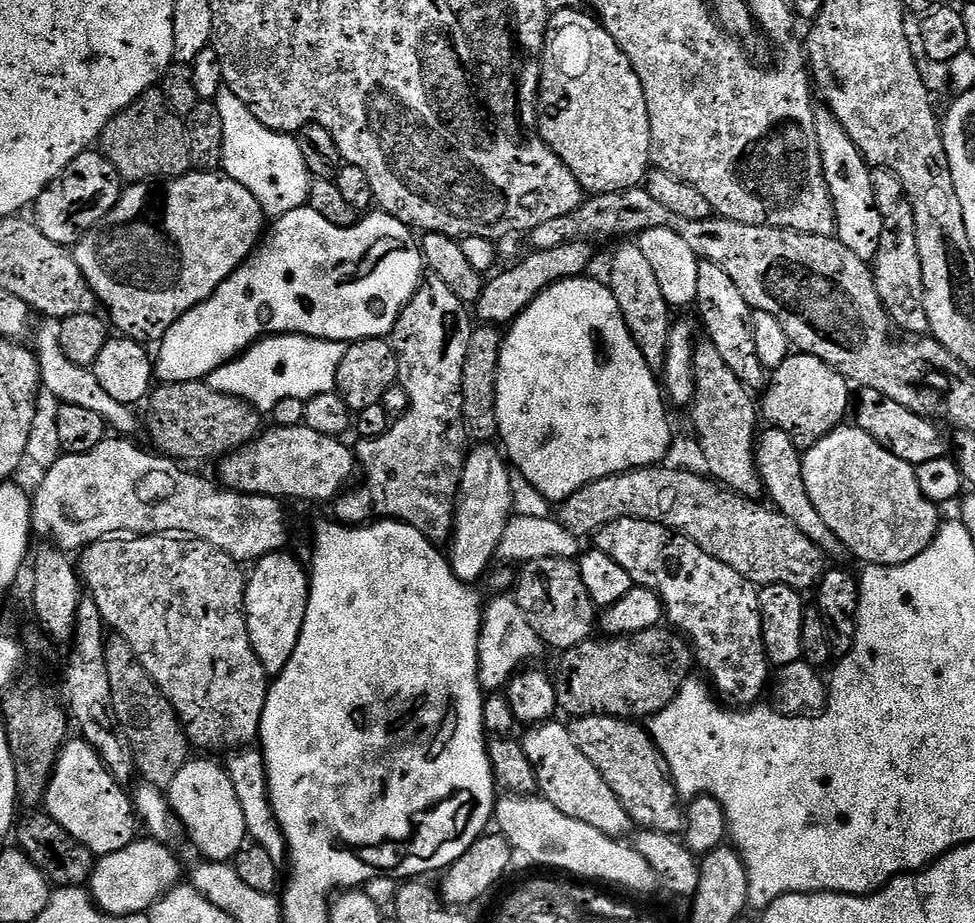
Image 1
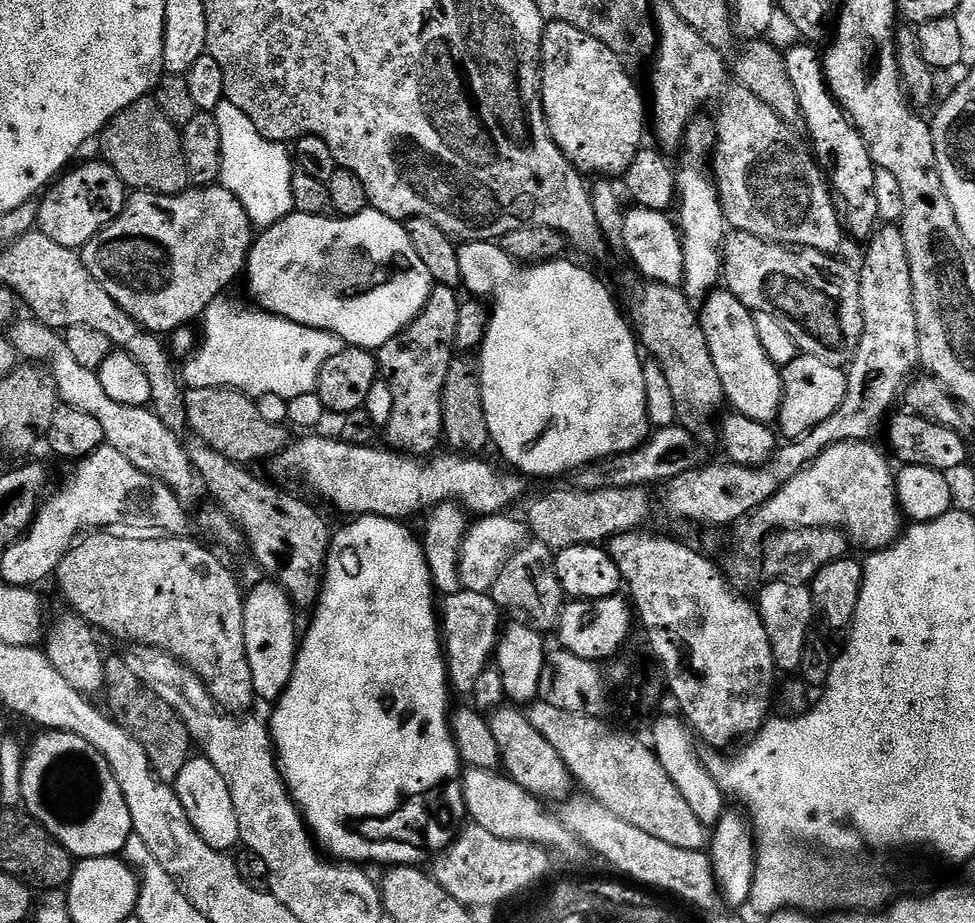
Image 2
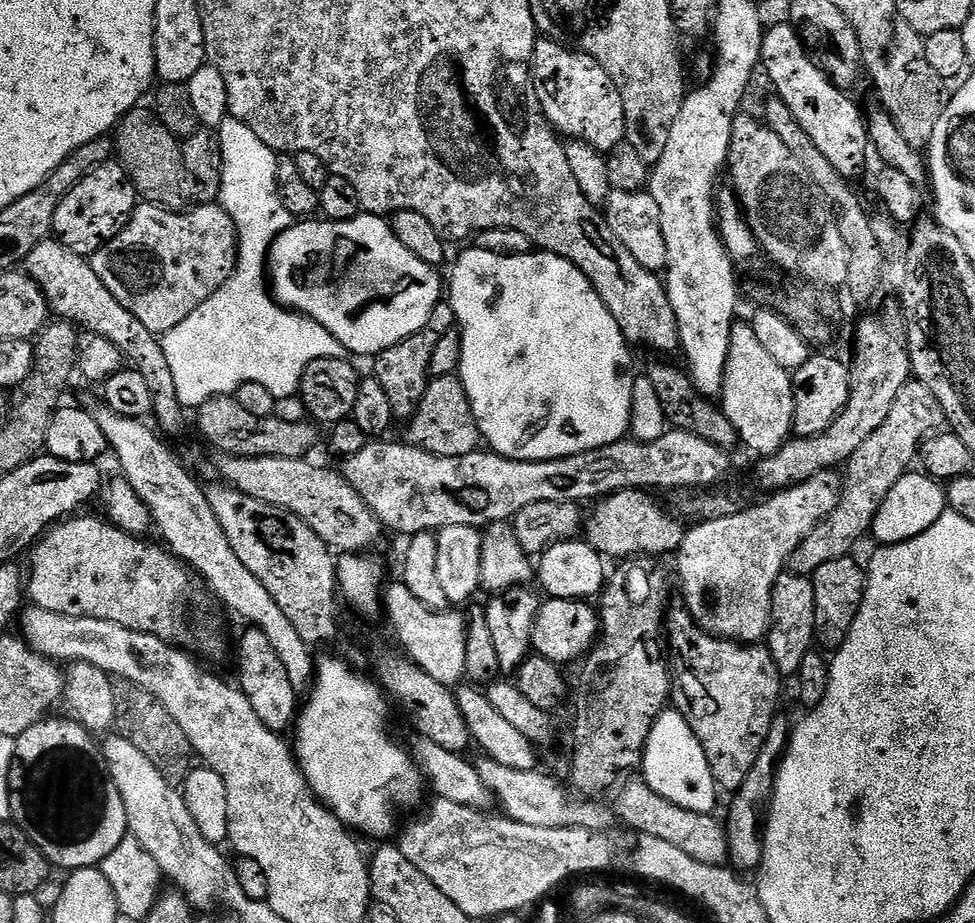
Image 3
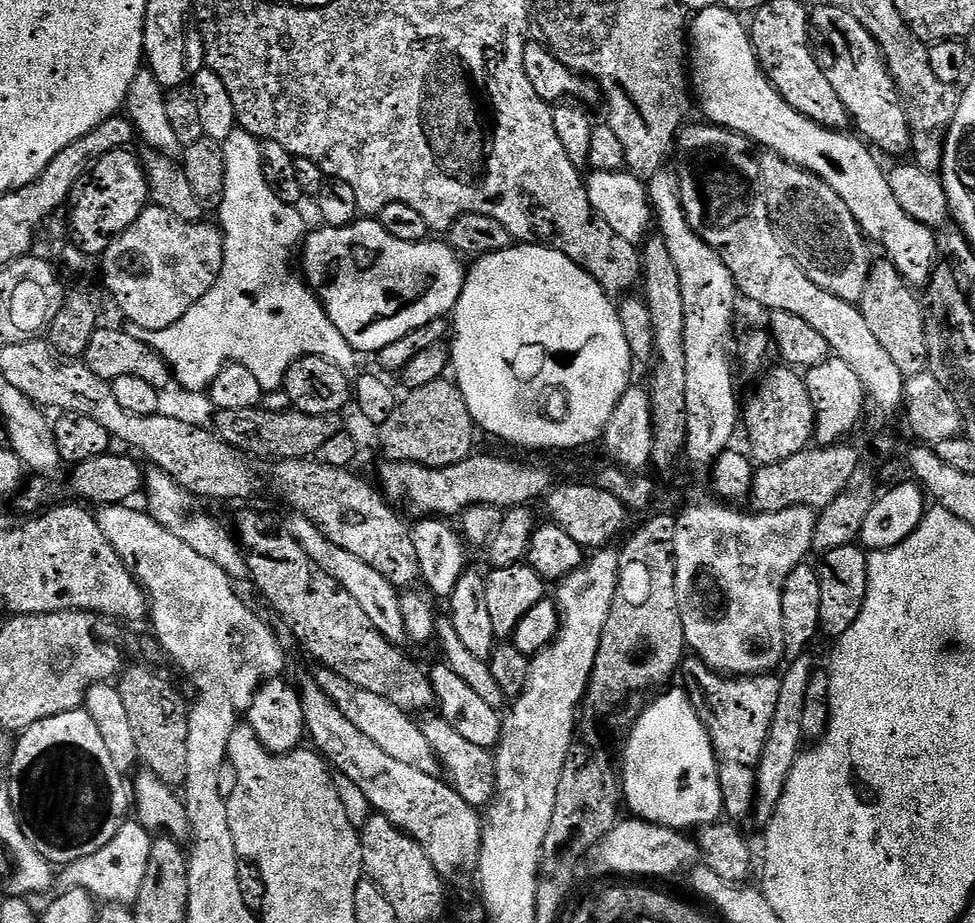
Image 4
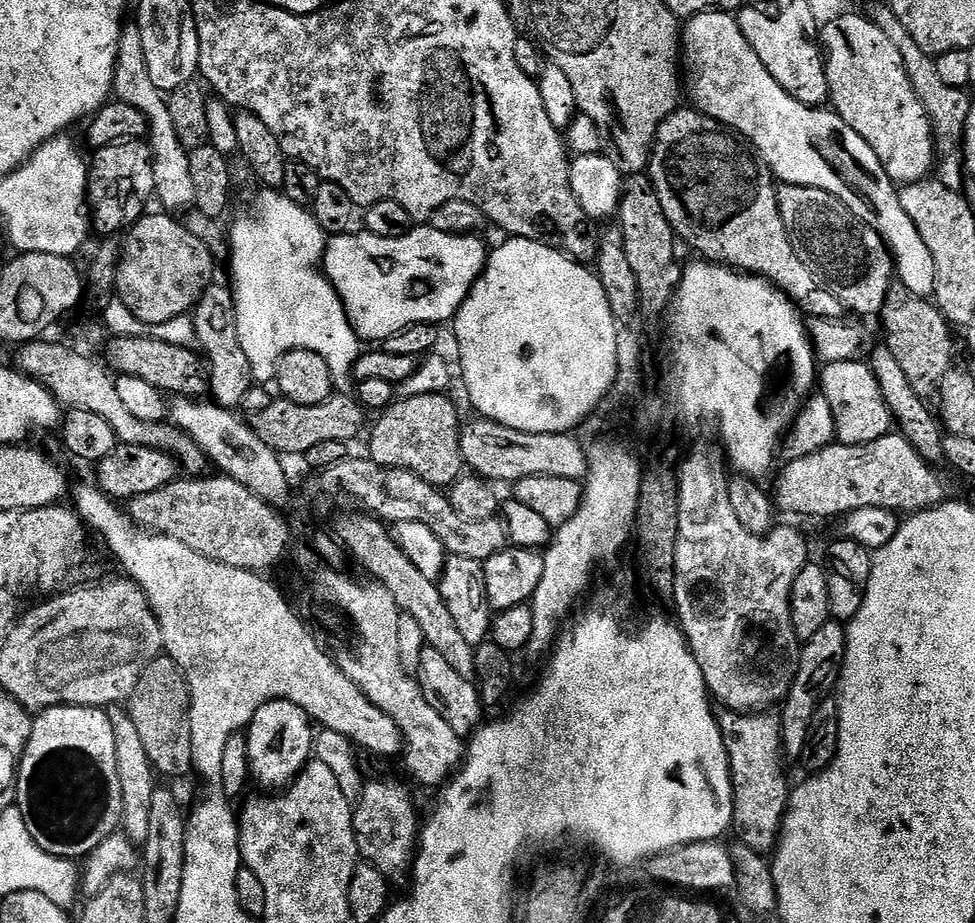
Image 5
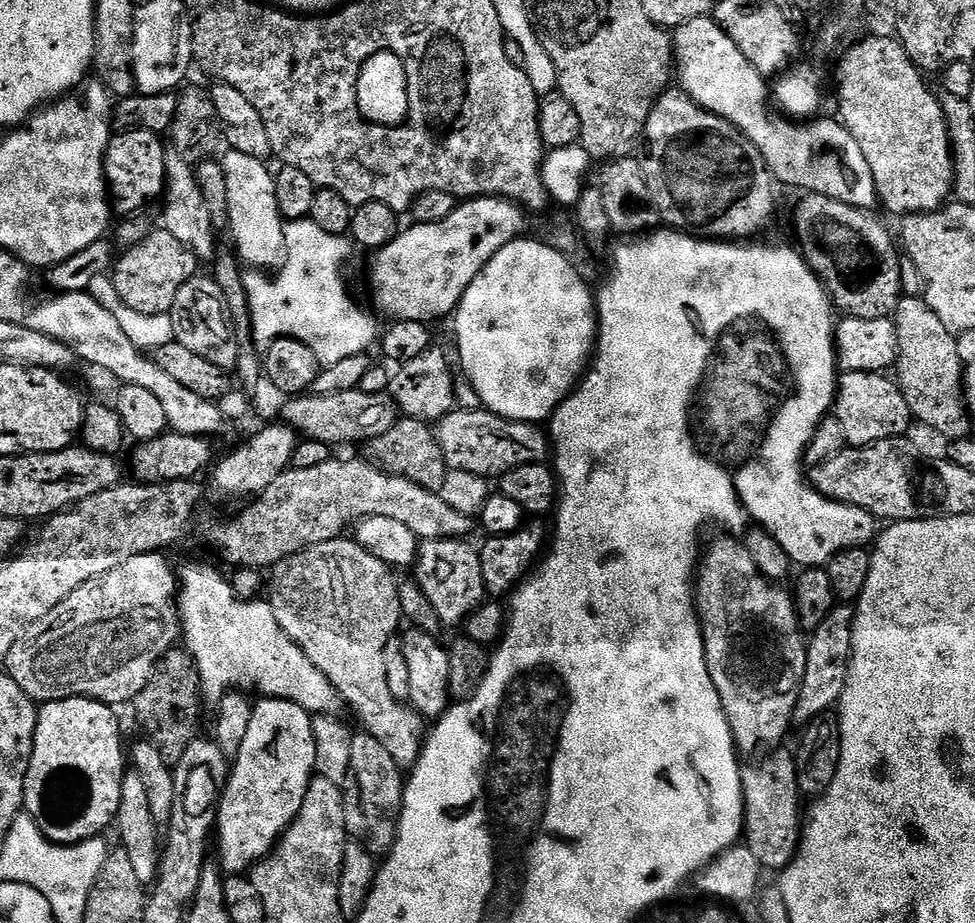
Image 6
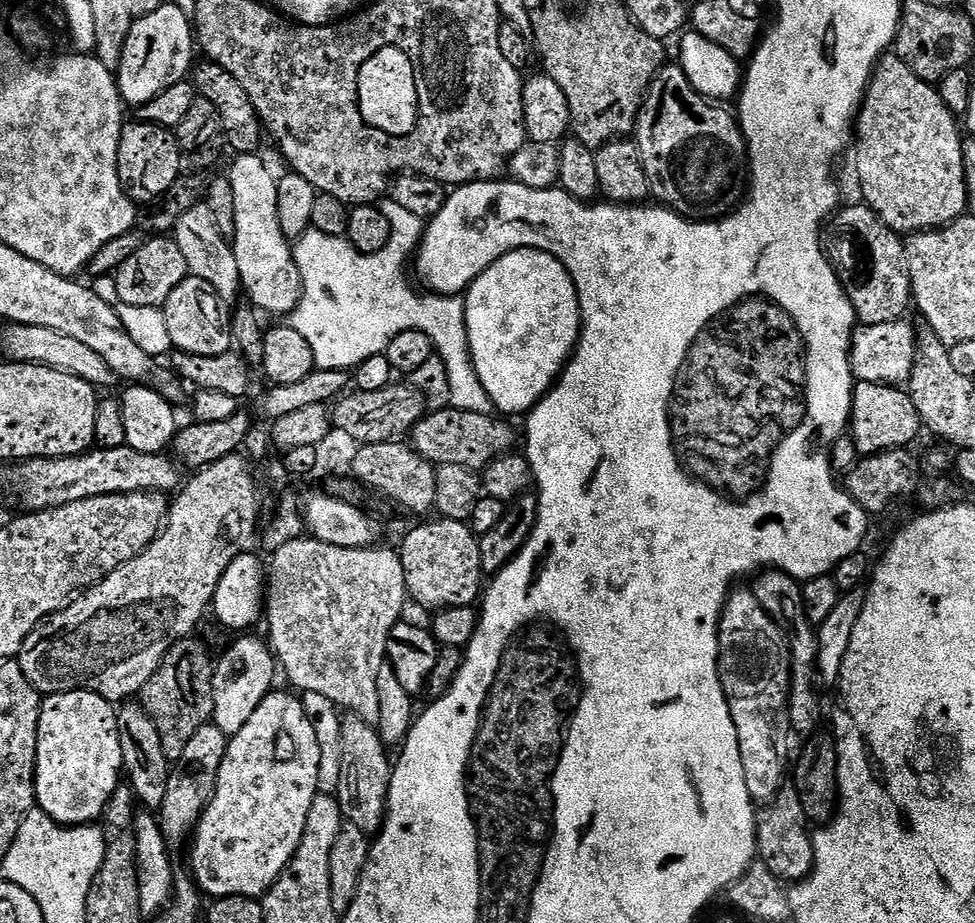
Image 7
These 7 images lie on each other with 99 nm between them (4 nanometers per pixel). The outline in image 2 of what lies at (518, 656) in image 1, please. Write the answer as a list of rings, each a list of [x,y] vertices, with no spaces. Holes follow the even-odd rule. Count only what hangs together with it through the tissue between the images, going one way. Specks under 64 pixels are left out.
[[[458,591],[442,600],[442,643],[448,662],[448,678],[460,692],[471,694],[478,674],[489,667],[498,645],[502,609],[492,601],[487,592]]]

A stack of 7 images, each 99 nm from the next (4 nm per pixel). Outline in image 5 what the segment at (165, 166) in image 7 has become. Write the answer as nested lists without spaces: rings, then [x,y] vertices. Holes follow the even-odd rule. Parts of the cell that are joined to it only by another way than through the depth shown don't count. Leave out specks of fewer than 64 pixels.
[[[122,140],[95,149],[88,169],[88,214],[90,228],[97,237],[107,238],[131,229],[145,215],[148,199],[156,191],[152,151],[144,140]]]

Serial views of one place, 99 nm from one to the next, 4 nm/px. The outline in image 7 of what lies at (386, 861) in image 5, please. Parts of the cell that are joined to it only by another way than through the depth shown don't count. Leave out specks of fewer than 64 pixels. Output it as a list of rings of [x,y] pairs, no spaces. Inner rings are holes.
[[[351,714],[341,715],[342,722],[342,779],[338,782],[336,801],[340,803],[341,817],[347,823],[358,826],[358,830],[369,834],[379,833],[384,827],[384,818],[388,814],[388,791],[392,783],[394,764],[388,761],[389,749],[382,742],[377,725],[370,724]]]

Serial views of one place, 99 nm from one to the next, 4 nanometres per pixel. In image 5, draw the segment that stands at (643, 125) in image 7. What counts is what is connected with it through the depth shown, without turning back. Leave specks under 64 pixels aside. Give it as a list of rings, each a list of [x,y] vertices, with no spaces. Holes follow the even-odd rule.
[[[677,110],[668,119],[663,120],[652,144],[652,157],[648,160],[646,175],[652,180],[662,202],[662,210],[676,231],[677,237],[684,240],[703,259],[721,266],[735,268],[750,276],[760,276],[779,288],[801,313],[808,318],[840,318],[845,315],[845,308],[830,290],[818,282],[814,274],[794,254],[782,214],[778,206],[777,181],[771,169],[761,160],[759,153],[746,137],[731,131],[723,124],[705,116],[697,110]]]

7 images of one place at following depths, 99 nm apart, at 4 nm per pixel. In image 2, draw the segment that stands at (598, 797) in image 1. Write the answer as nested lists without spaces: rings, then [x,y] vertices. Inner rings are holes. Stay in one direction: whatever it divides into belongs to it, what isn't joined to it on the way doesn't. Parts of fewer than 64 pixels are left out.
[[[505,706],[496,709],[491,713],[488,725],[494,734],[494,742],[498,742],[503,771],[518,786],[537,798],[554,796],[560,801],[573,791],[571,788],[574,788],[574,779],[566,762],[560,757],[558,750],[554,750],[554,746],[550,746],[550,742],[546,742],[546,738],[542,738],[542,734],[538,734],[534,726],[530,726],[527,715],[519,707]]]

